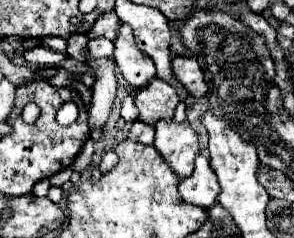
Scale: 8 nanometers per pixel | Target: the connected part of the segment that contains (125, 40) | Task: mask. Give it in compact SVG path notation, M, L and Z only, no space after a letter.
M122 24L120 34L116 38L116 50L114 50L114 60L122 72L122 76L128 80L132 88L144 88L148 82L156 76L154 62L138 50L134 38L132 38L132 28L128 24Z

